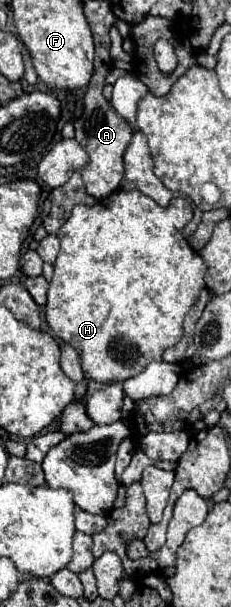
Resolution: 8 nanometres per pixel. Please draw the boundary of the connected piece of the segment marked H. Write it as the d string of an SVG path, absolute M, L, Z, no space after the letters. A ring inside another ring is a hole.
M118 189L106 199L100 199L96 205L86 207L86 205L76 205L72 209L70 219L60 227L58 239L62 243L60 253L54 263L54 277L50 281L48 289L48 301L46 301L46 321L52 327L52 331L66 343L70 343L80 355L82 355L82 369L84 375L92 381L100 383L112 383L112 381L126 381L134 375L138 375L148 363L152 361L162 361L162 351L170 345L176 345L182 337L182 321L190 307L196 303L200 291L204 289L204 261L202 257L188 245L188 241L182 237L184 225L192 219L192 207L186 197L178 195L170 201L170 205L164 209L158 203L154 203L150 197L142 195L140 191L124 191Z

